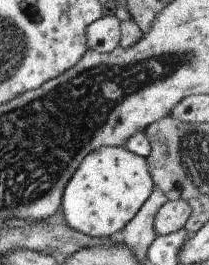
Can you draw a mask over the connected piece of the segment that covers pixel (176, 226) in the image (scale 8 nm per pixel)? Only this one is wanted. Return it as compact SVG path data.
M181 199L167 200L157 211L154 219L154 230L157 236L167 235L186 227L192 207Z

